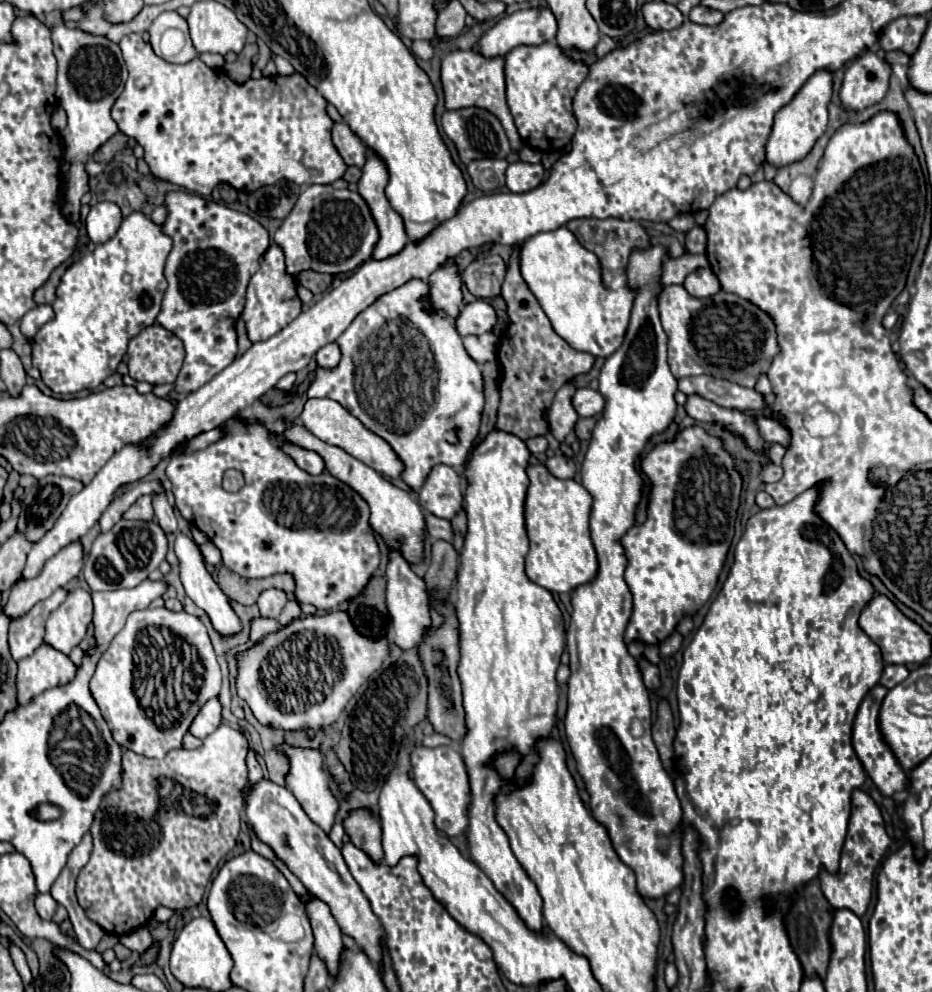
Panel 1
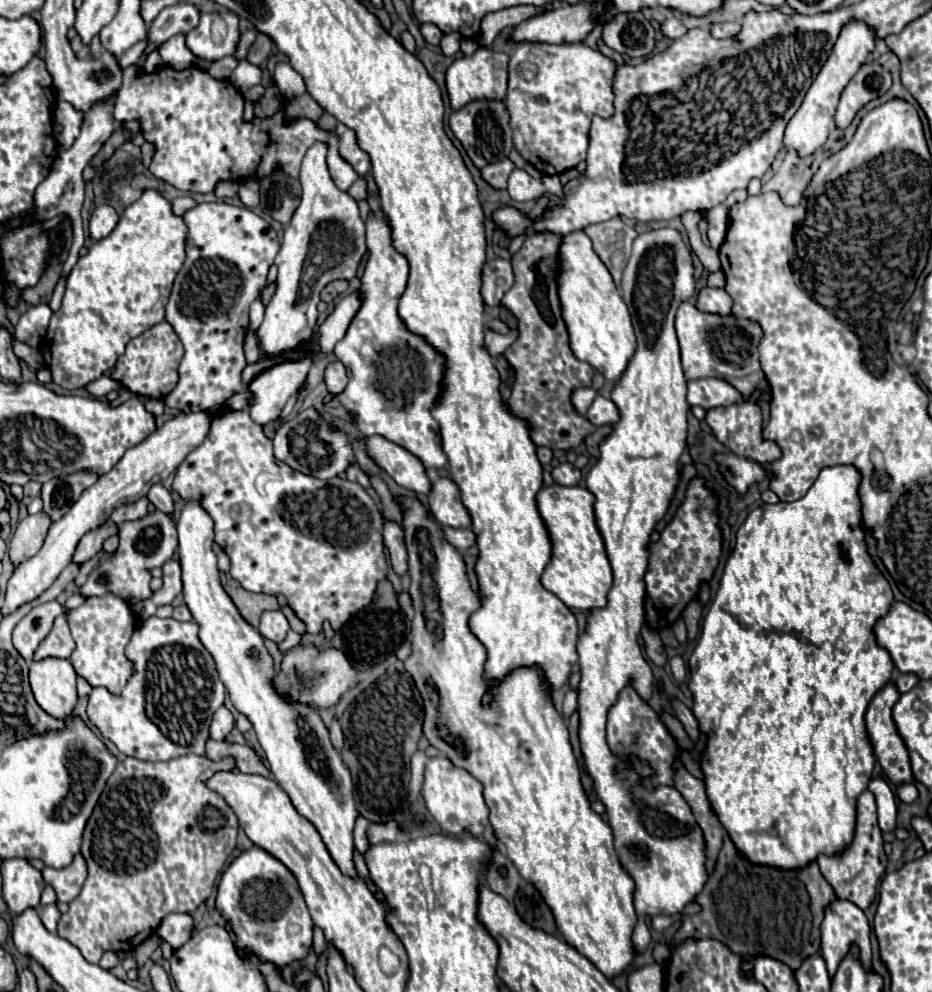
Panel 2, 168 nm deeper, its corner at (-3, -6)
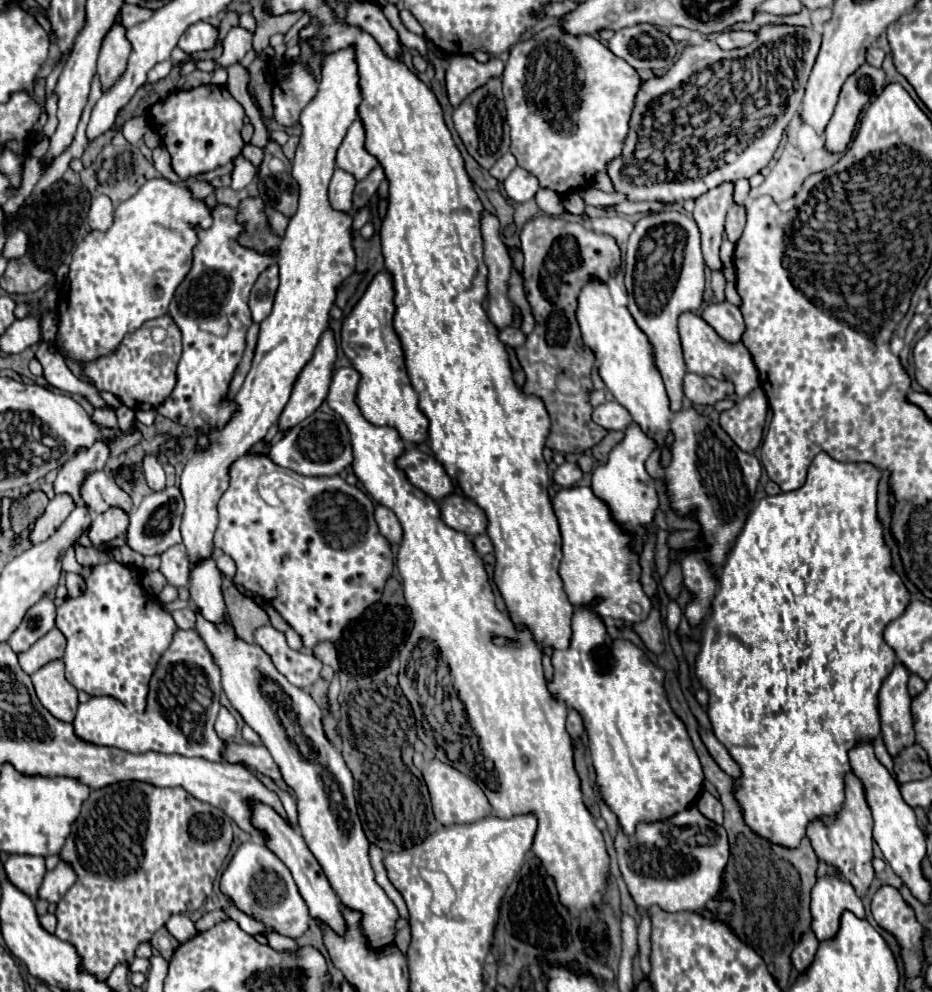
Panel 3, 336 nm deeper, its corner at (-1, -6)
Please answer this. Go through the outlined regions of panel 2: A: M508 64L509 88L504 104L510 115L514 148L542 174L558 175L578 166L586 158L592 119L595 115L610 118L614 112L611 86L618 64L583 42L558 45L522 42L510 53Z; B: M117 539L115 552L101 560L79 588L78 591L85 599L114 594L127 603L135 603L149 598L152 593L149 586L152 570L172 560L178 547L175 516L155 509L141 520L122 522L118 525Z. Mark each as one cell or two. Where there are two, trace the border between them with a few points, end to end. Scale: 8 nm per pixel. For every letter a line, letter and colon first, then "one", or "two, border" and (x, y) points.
A: one
B: one

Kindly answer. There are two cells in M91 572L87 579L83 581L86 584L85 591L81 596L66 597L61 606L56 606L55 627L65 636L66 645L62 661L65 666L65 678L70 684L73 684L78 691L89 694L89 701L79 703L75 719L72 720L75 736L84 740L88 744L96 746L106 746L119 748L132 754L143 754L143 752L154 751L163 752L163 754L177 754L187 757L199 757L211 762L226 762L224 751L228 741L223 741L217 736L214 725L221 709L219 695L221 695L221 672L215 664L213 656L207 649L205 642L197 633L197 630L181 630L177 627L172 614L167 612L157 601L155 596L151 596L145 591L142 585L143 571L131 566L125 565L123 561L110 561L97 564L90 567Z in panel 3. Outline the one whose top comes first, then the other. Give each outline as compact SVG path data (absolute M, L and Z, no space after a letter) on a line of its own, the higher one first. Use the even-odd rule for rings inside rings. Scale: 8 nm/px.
M110 559L110 561L97 564L96 566L90 567L91 572L87 579L83 581L86 584L85 591L81 596L77 597L66 597L65 602L61 606L56 606L56 617L55 617L55 627L59 629L61 634L65 636L66 645L62 661L65 666L65 678L67 678L70 684L73 684L78 691L83 691L89 694L91 697L97 696L109 696L115 698L118 702L122 703L133 712L133 714L141 714L146 710L146 696L149 694L149 683L150 677L153 677L154 669L157 668L157 663L159 659L162 658L165 651L169 649L169 645L174 638L177 630L175 619L172 614L167 612L161 604L157 601L155 596L151 596L145 591L142 585L142 575L143 571L131 566L125 565L123 561L116 561L116 559Z
M177 630L174 638L154 669L150 677L149 694L146 696L146 710L133 714L122 703L109 696L91 697L89 701L79 703L75 719L72 720L75 736L88 744L119 748L132 754L154 751L163 754L177 754L187 757L199 757L211 762L226 762L224 751L228 741L217 736L214 725L221 709L219 695L222 693L221 672L213 656L197 630Z

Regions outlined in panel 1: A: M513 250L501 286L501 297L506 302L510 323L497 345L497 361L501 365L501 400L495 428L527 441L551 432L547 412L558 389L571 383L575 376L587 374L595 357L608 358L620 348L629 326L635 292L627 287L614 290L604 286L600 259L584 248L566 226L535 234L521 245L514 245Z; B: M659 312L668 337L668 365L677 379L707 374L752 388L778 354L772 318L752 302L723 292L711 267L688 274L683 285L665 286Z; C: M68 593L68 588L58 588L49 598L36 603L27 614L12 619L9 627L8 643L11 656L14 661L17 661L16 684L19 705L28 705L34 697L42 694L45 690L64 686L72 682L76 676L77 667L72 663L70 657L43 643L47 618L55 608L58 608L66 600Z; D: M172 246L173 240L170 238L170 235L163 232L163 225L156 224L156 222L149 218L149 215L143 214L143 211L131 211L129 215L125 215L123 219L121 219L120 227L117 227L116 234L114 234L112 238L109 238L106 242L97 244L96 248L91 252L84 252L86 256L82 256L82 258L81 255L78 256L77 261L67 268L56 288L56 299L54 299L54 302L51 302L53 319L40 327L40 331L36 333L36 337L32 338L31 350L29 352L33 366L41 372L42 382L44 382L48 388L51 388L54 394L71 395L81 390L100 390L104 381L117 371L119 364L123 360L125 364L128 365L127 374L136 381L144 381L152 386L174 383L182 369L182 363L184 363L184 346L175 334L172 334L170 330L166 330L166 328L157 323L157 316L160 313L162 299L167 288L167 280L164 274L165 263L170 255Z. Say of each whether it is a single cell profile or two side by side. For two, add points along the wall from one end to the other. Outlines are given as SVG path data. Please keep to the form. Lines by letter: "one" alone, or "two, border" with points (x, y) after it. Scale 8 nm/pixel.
A: two, border (520, 245), (521, 277), (535, 295), (551, 326), (574, 349), (589, 352), (594, 357)
B: two, border (683, 284), (683, 287), (694, 297), (710, 297), (720, 289)
C: two, border (43, 643), (32, 653), (17, 661)
D: two, border (156, 323), (154, 322), (144, 327), (129, 341), (124, 354), (125, 359)

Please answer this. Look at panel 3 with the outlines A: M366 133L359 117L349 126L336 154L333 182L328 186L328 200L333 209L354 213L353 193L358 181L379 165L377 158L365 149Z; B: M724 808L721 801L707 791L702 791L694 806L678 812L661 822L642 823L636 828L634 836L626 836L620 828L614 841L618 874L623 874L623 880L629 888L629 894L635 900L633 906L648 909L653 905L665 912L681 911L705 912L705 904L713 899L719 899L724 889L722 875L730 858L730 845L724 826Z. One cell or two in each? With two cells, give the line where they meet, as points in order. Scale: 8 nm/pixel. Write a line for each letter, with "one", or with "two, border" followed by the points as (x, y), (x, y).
A: two, border (336, 167), (348, 171), (356, 182)
B: two, border (694, 804), (702, 815), (721, 825)

